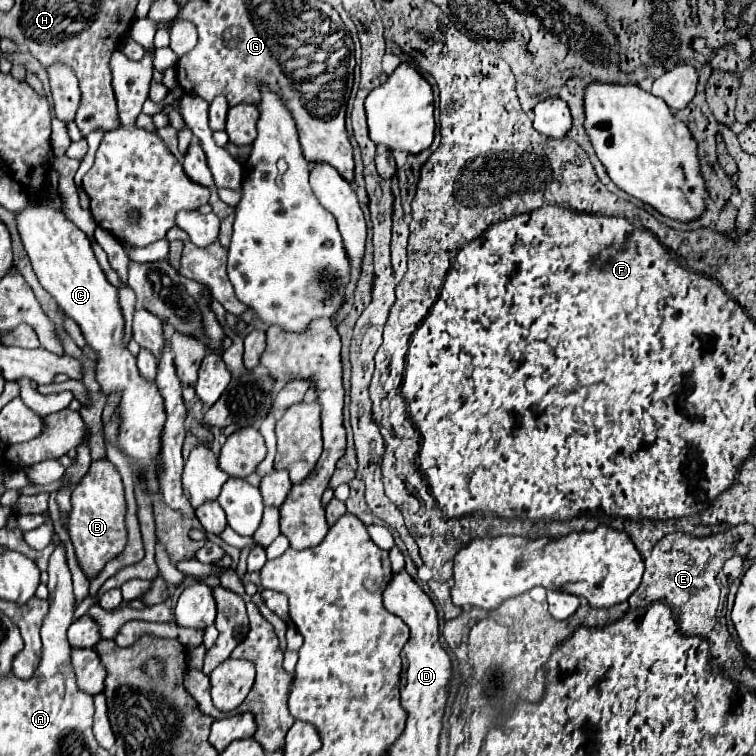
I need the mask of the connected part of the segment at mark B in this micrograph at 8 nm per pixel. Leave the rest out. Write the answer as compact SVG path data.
M94 460L86 476L72 492L72 512L70 512L70 540L76 550L76 560L80 568L92 578L104 564L122 552L126 546L126 526L124 526L126 502L124 486L118 468L108 460Z

